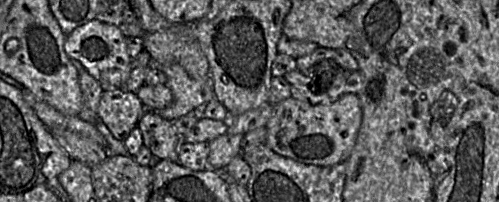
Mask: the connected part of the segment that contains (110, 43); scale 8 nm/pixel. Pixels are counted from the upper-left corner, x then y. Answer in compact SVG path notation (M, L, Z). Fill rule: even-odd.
M92 20L75 28L66 38L64 50L71 60L78 61L100 82L104 91L117 89L132 58L128 53L126 37L115 25Z

